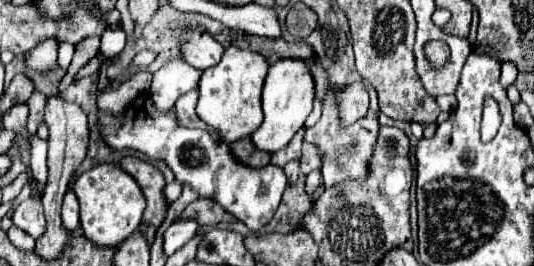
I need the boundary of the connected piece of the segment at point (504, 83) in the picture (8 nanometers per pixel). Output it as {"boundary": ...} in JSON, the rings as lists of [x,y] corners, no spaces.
{"boundary":[[[509,61],[503,63],[503,65],[501,65],[501,77],[499,77],[501,87],[503,87],[503,89],[509,89],[509,87],[515,83],[515,79],[517,79],[517,69],[515,69],[515,65],[511,65]]]}

